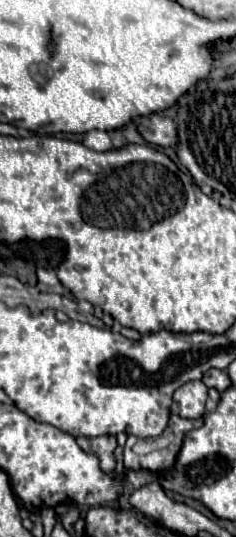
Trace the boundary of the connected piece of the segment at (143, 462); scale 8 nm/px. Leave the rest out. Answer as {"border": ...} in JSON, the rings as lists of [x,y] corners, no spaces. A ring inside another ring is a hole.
{"border":[[[179,415],[169,417],[169,425],[159,437],[151,439],[139,439],[135,435],[127,437],[127,445],[123,449],[123,463],[127,469],[149,469],[153,473],[165,473],[183,443],[183,437],[187,431],[201,427],[203,419],[183,419]],[[135,447],[143,447],[139,453],[135,453]]]}

